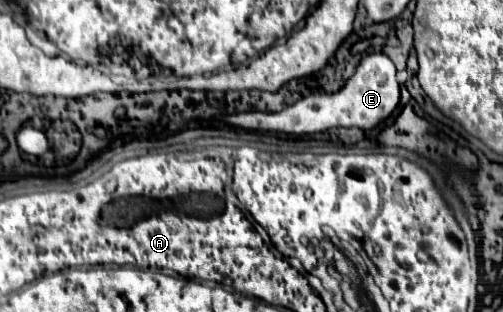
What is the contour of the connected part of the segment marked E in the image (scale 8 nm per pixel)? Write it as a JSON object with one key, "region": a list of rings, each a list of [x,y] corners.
{"region":[[[369,54],[361,60],[355,74],[349,78],[345,88],[335,94],[307,96],[281,112],[245,112],[231,114],[223,122],[239,126],[245,130],[265,130],[265,132],[285,132],[285,134],[315,134],[329,128],[361,128],[371,130],[383,122],[399,104],[399,82],[395,64],[385,54]]]}

